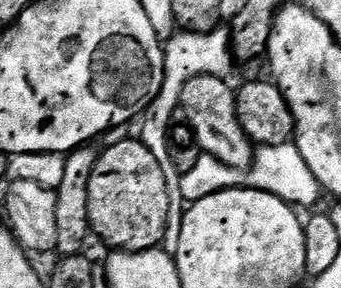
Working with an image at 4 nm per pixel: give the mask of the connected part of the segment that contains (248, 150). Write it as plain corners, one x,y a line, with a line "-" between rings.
200,75
192,77
183,87
181,111
186,111
189,127
203,153
214,155
227,165
229,169
242,168
246,170
254,163
256,148
250,135
238,117
238,98
235,89
226,85
221,76

